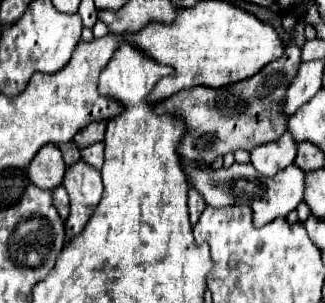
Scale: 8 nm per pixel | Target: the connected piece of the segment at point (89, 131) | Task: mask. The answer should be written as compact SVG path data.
M98 120L98 122L92 122L92 124L84 126L74 136L74 142L78 144L78 148L84 148L84 146L94 144L94 142L102 142L104 140L104 132L106 132L106 124L108 124L108 120Z

